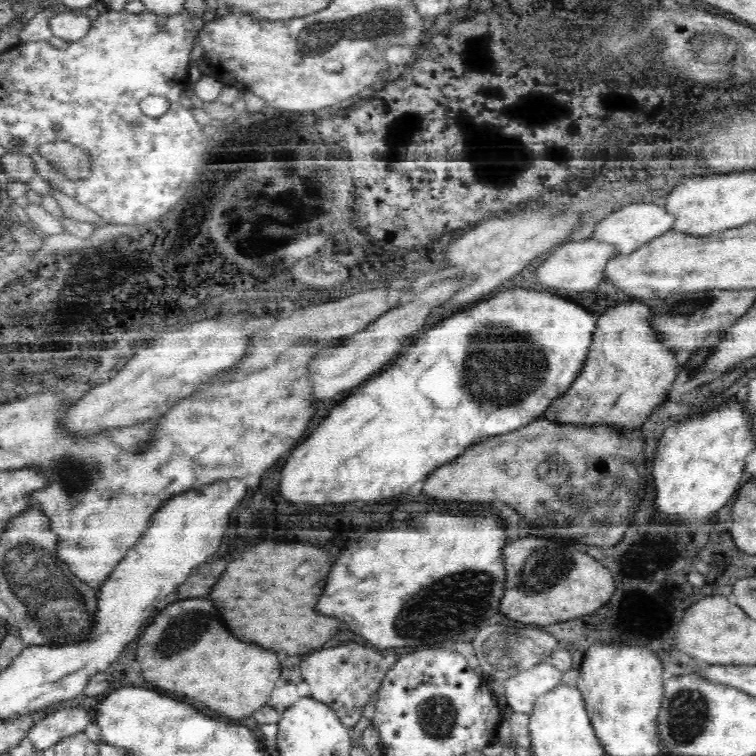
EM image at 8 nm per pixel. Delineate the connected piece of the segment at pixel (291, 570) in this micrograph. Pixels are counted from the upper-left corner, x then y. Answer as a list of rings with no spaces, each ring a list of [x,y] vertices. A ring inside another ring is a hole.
[[[264,542],[244,552],[228,566],[230,568],[224,570],[222,578],[212,588],[210,600],[216,604],[228,630],[242,642],[254,642],[274,652],[286,650],[290,656],[294,656],[326,644],[326,640],[338,632],[336,618],[322,618],[322,614],[314,614],[314,610],[310,610],[310,606],[314,606],[314,598],[318,598],[318,590],[322,590],[320,584],[326,582],[326,574],[332,566],[330,556],[320,548],[310,544]],[[252,570],[256,572],[256,580],[250,578]]]

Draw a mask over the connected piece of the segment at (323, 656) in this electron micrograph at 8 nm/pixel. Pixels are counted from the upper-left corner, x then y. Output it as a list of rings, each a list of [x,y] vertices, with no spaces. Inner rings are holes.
[[[344,644],[310,654],[302,662],[300,670],[303,682],[310,687],[310,698],[333,710],[339,721],[351,730],[360,720],[368,702],[379,692],[386,673],[392,668],[388,664],[392,664],[392,660],[386,660],[372,648],[362,644]]]

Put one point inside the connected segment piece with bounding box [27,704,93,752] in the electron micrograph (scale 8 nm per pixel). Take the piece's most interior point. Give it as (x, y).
(49, 727)

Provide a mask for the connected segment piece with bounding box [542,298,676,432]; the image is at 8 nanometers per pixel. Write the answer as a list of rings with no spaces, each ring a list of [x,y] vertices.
[[[622,298],[614,308],[606,310],[598,322],[591,338],[584,368],[561,397],[555,398],[542,416],[558,425],[597,426],[632,432],[640,429],[652,414],[652,410],[667,398],[674,384],[674,354],[665,344],[654,340],[657,336],[646,316],[649,306]]]

